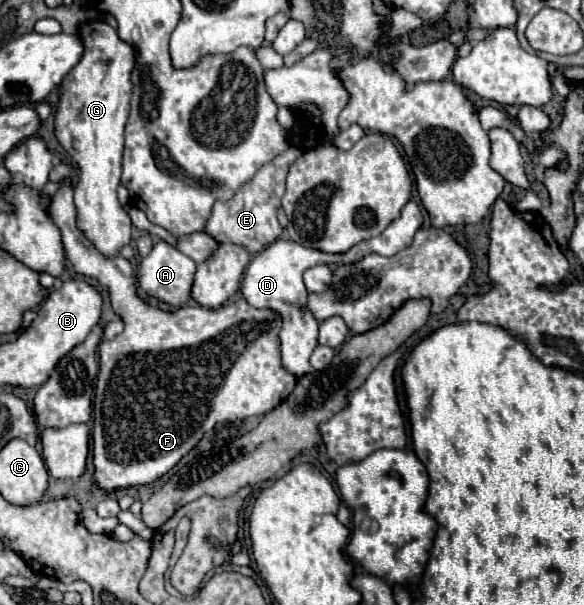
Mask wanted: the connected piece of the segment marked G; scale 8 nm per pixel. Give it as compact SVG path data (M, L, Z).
M87 22L79 28L79 36L85 44L85 54L79 64L63 78L61 98L55 112L55 134L61 146L71 154L79 166L79 180L75 186L75 208L77 208L77 228L83 236L105 256L119 256L121 248L131 242L131 218L117 200L117 186L121 178L121 156L123 156L123 128L129 118L129 102L133 92L131 72L135 66L137 50L123 42L115 28L107 22Z

